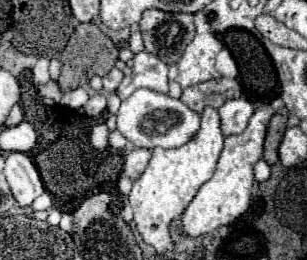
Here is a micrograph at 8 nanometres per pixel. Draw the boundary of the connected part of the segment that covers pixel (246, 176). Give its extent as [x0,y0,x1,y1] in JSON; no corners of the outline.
[181,104,285,236]

